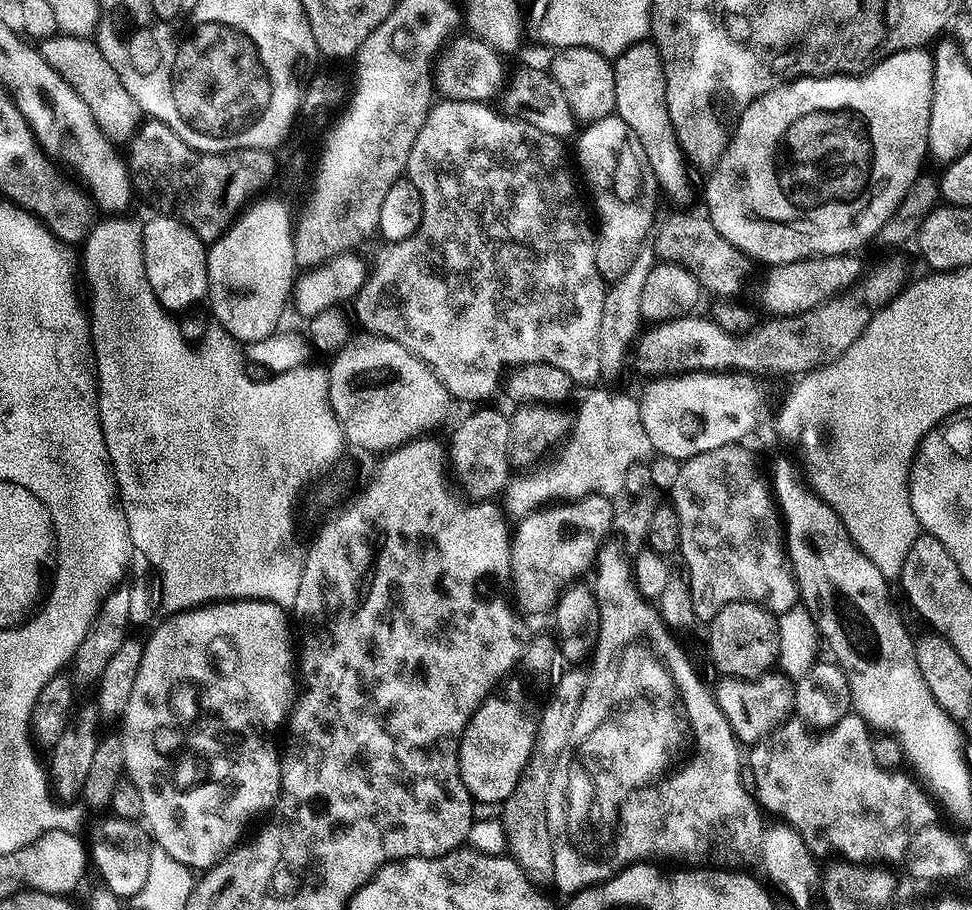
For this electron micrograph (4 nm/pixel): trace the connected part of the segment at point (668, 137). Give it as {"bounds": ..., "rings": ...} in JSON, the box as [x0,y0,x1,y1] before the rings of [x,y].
{"bounds":[612,42,692,203],"rings":[[[641,42],[627,48],[622,55],[615,57],[612,64],[614,76],[615,115],[626,122],[626,126],[636,136],[636,141],[644,151],[644,162],[649,172],[656,179],[657,189],[664,192],[676,203],[684,203],[692,196],[692,184],[688,181],[690,165],[680,148],[666,110],[666,86],[664,85],[664,67],[656,52],[656,45]]]}

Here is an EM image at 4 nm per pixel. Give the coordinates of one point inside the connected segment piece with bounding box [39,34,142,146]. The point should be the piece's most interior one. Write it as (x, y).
(78, 59)

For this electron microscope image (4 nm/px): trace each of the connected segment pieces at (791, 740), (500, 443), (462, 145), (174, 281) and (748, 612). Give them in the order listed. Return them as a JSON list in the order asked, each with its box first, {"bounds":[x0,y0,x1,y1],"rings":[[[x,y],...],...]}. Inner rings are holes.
[{"bounds":[746,714,938,862],"rings":[[[855,714],[844,716],[821,734],[813,734],[799,718],[785,720],[766,738],[751,745],[752,753],[746,756],[746,763],[754,770],[755,797],[761,809],[769,808],[782,815],[779,817],[802,834],[806,846],[817,857],[836,850],[850,862],[870,862],[874,856],[903,861],[911,836],[934,823],[938,808],[931,795],[907,771],[889,770],[874,762],[873,739],[868,723]]]},{"bounds":[446,406,510,502],"rings":[[[488,406],[477,407],[480,408],[477,412],[470,413],[453,430],[452,441],[447,441],[446,444],[446,460],[450,465],[451,475],[452,472],[456,475],[461,488],[459,491],[472,502],[488,502],[499,497],[508,487],[510,479],[508,416],[496,408],[484,407]]]},{"bounds":[354,100,606,402],"rings":[[[445,100],[433,103],[426,114],[426,122],[422,122],[422,128],[418,130],[418,138],[414,138],[414,150],[410,150],[410,158],[408,159],[408,171],[406,179],[414,182],[414,186],[418,186],[418,194],[422,194],[422,222],[418,226],[418,230],[410,238],[399,240],[393,244],[385,243],[384,249],[376,256],[376,265],[371,265],[368,278],[364,281],[364,285],[360,288],[360,293],[354,298],[356,304],[356,316],[354,312],[354,320],[357,325],[360,324],[365,333],[374,336],[384,336],[387,340],[398,342],[398,346],[402,346],[406,350],[413,352],[423,364],[427,364],[432,369],[432,373],[442,382],[442,386],[447,390],[449,397],[453,401],[456,400],[480,400],[476,402],[484,402],[488,395],[496,388],[496,382],[501,381],[500,370],[507,369],[509,366],[517,366],[528,363],[548,363],[550,366],[556,366],[560,370],[564,370],[572,379],[573,385],[592,386],[601,379],[599,364],[599,326],[602,317],[602,302],[606,289],[606,281],[600,275],[598,266],[596,265],[596,238],[597,233],[594,231],[594,224],[588,221],[588,212],[584,209],[584,204],[580,201],[580,192],[576,189],[576,180],[572,177],[573,165],[570,163],[570,152],[564,149],[565,141],[561,137],[554,134],[542,134],[542,130],[538,130],[538,126],[530,126],[521,120],[513,120],[507,114],[494,112],[487,103],[479,100]]]},{"bounds":[142,214,208,314],"rings":[[[156,214],[153,220],[145,219],[143,225],[142,254],[146,266],[146,278],[158,302],[167,308],[169,313],[177,314],[176,312],[182,311],[183,308],[188,308],[199,300],[203,301],[208,295],[208,248],[205,241],[200,240],[198,234],[190,230],[190,226],[186,226],[172,214]]]},{"bounds":[707,602,778,680],"rings":[[[730,602],[718,610],[718,614],[707,625],[708,628],[708,648],[712,658],[712,664],[720,671],[721,677],[737,676],[743,680],[755,680],[756,677],[762,676],[773,671],[777,663],[776,655],[778,654],[778,626],[776,625],[777,617],[769,612],[761,604],[754,602]]]}]

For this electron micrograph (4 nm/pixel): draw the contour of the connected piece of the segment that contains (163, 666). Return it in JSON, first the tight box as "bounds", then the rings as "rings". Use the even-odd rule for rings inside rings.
{"bounds":[118,600,294,870],"rings":[[[222,600],[219,602],[209,602],[199,608],[191,608],[188,611],[179,612],[176,615],[169,615],[161,619],[159,623],[151,629],[153,630],[149,636],[146,636],[144,640],[144,653],[142,654],[142,666],[138,666],[138,678],[134,678],[134,691],[130,694],[130,703],[126,706],[124,715],[122,717],[122,725],[124,729],[118,732],[120,741],[122,742],[122,754],[124,755],[124,771],[127,779],[134,782],[134,786],[138,786],[138,794],[142,794],[142,810],[144,811],[142,820],[146,825],[155,847],[171,858],[177,859],[178,862],[184,863],[191,870],[207,870],[212,867],[213,864],[217,864],[223,856],[228,855],[233,848],[237,847],[241,843],[242,837],[240,835],[244,832],[244,827],[255,818],[259,812],[267,813],[269,809],[275,805],[276,800],[280,797],[280,762],[282,759],[281,753],[278,748],[272,745],[272,740],[268,737],[268,732],[272,732],[276,728],[276,724],[283,725],[286,717],[290,712],[289,701],[284,701],[283,692],[288,692],[292,688],[292,680],[294,684],[294,632],[288,629],[288,620],[290,624],[290,616],[285,609],[278,607],[276,604],[271,604],[269,600]]]}

